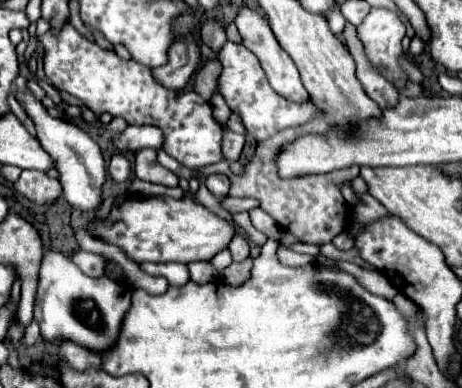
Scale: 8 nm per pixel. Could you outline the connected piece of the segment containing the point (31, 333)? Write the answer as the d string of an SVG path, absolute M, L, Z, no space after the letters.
M32 321L32 323L26 327L26 337L22 339L22 343L25 346L32 346L38 339L40 339L40 329L38 329L38 323Z

